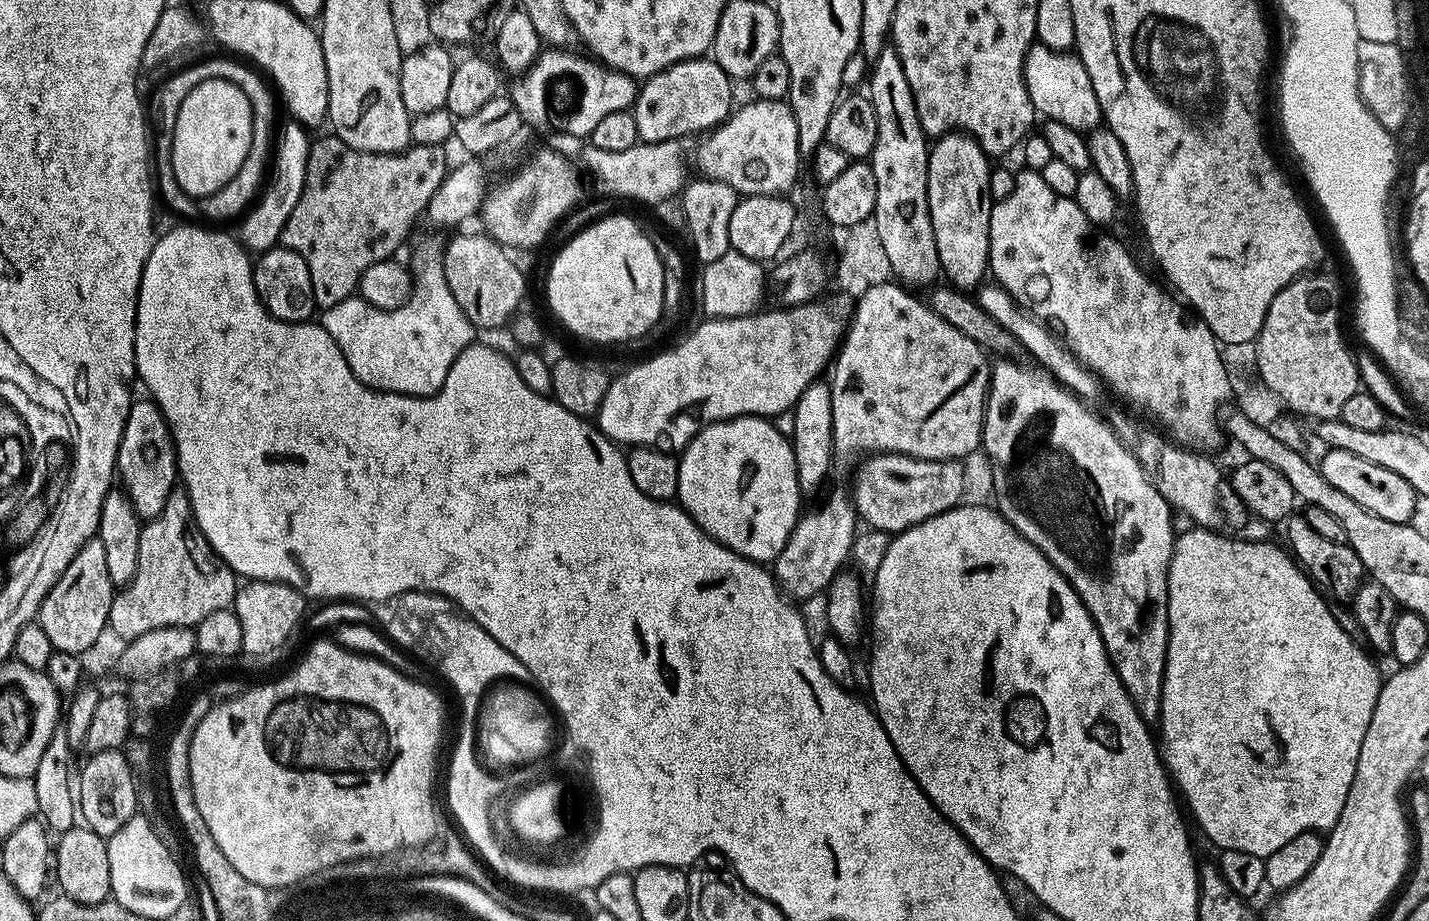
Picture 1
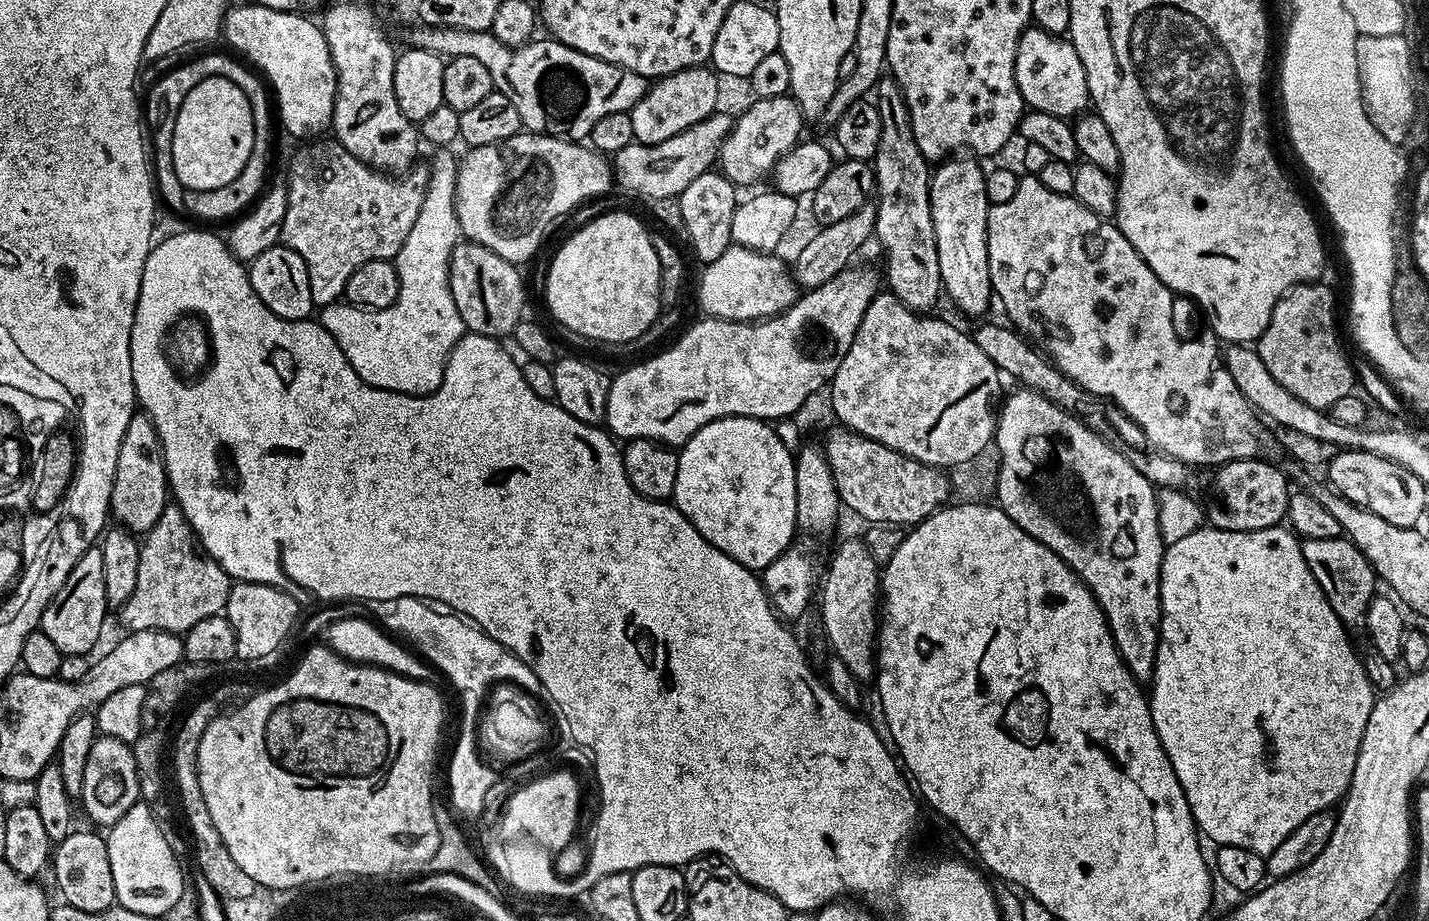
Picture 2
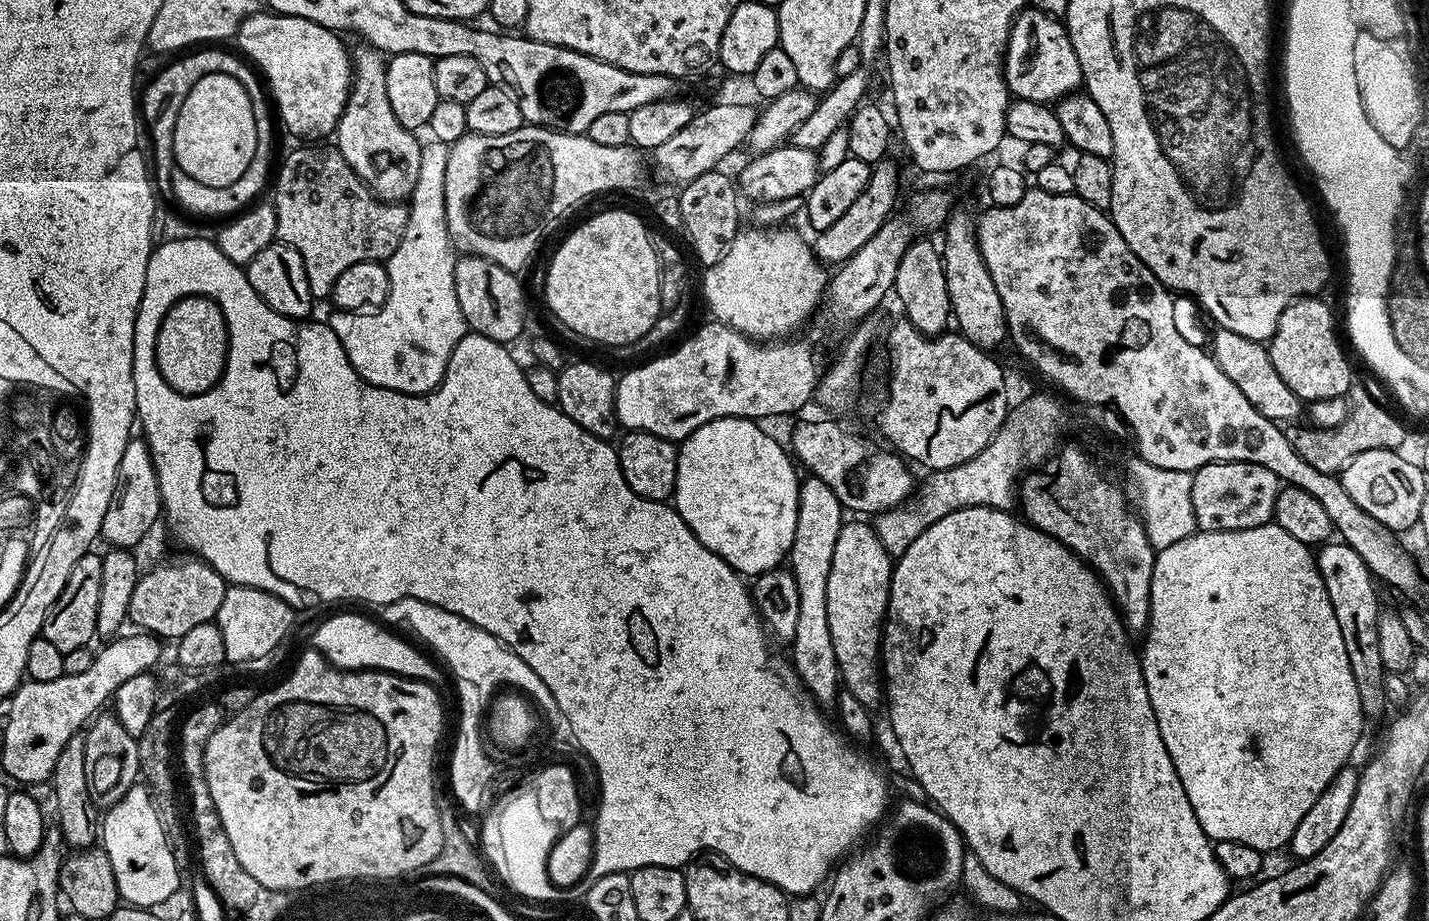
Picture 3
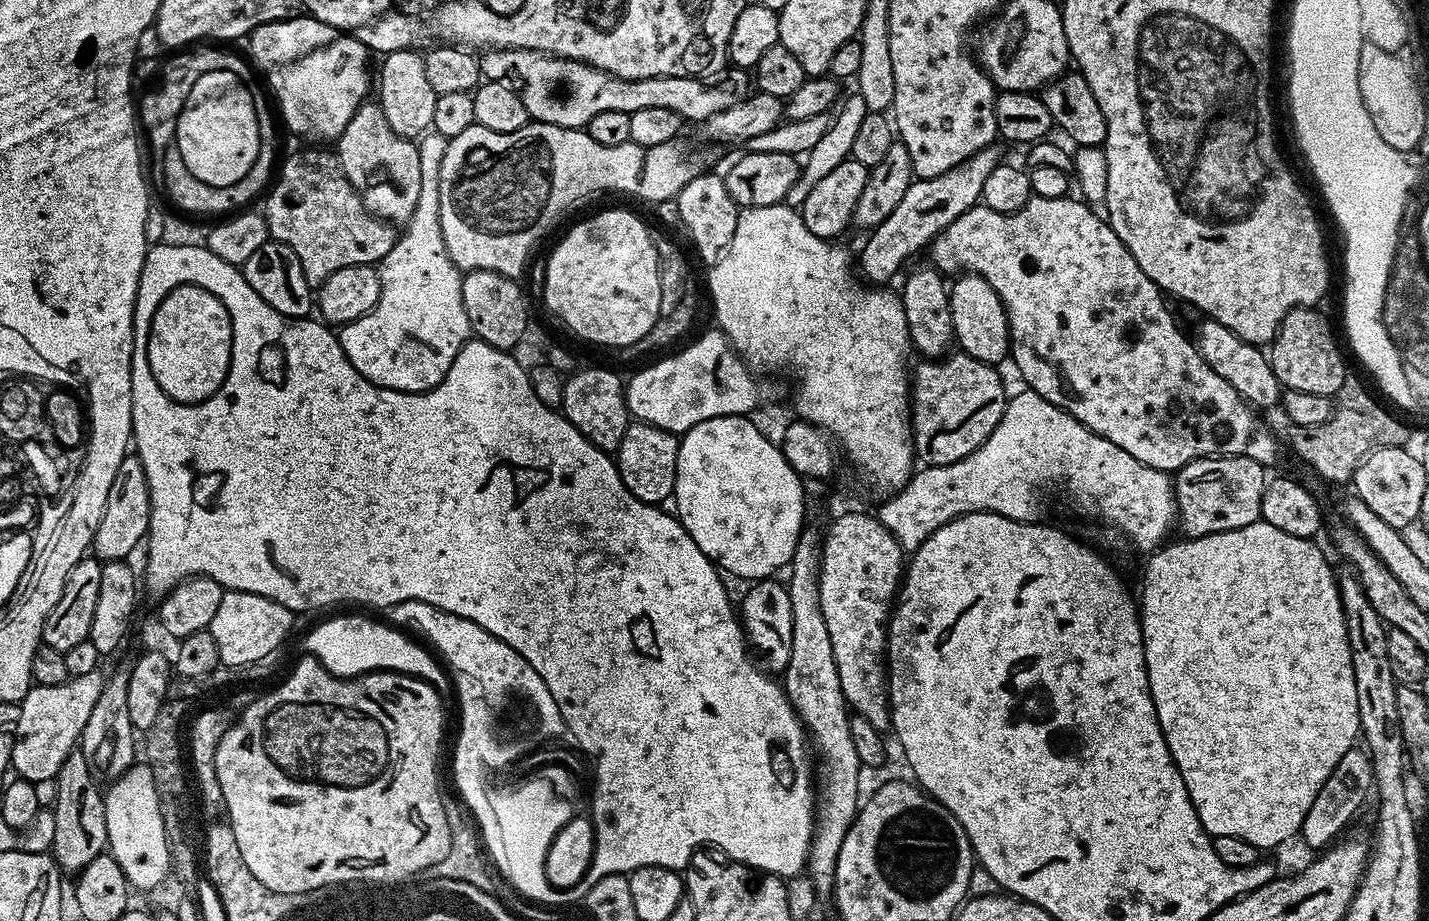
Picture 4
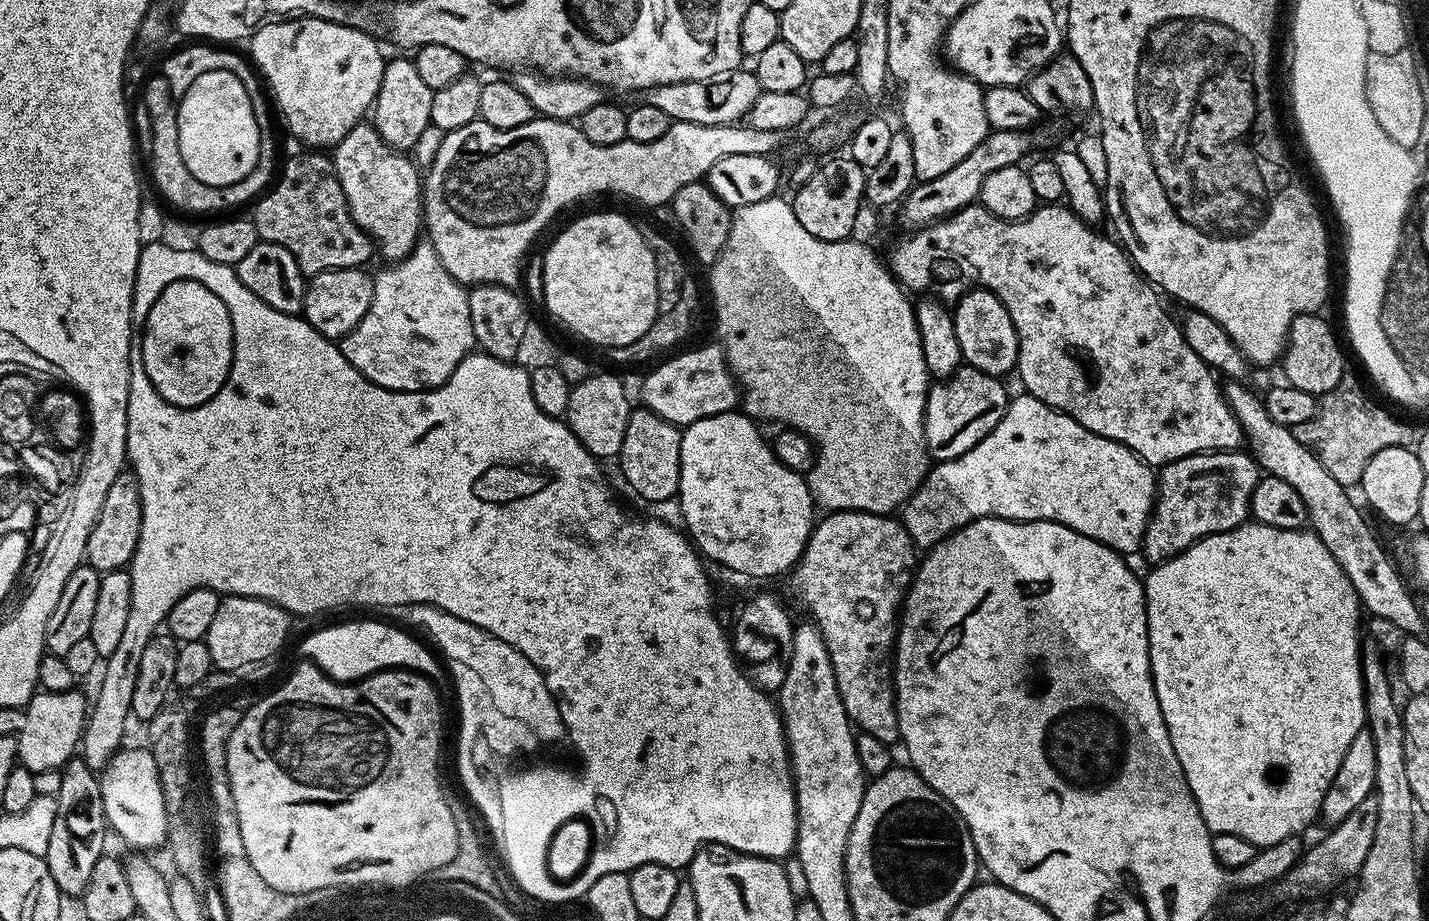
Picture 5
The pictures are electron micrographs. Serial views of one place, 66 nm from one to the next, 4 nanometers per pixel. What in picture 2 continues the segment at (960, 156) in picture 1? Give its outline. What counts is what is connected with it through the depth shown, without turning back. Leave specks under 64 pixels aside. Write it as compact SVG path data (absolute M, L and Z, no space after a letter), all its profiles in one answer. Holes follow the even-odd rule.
M948 158L939 165L940 168L931 173L930 176L930 187L928 193L932 199L932 221L934 222L934 238L938 242L938 270L940 271L940 282L942 285L942 292L945 297L948 296L965 312L968 316L980 316L988 308L988 303L993 303L994 293L992 291L992 283L990 282L990 262L988 261L988 210L990 207L989 200L987 198L986 192L986 180L985 180L985 169L980 169L978 165L975 164L977 161L972 160L956 160L960 158Z

